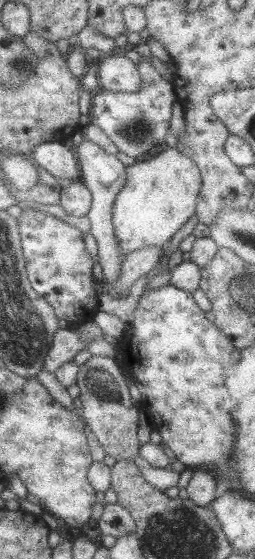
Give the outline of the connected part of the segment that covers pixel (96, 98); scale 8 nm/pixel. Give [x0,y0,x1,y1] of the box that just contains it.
[89,56,177,159]

